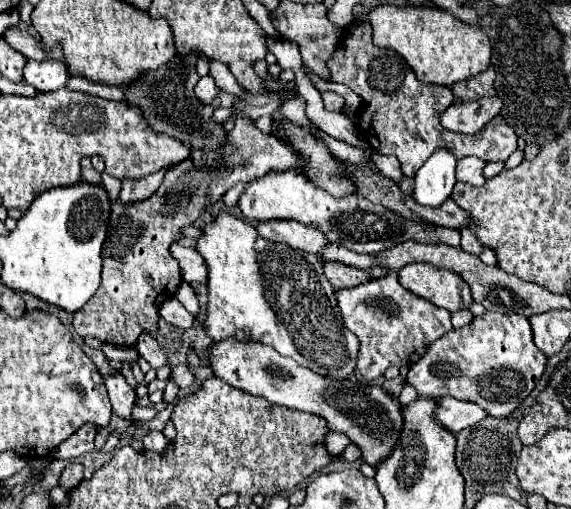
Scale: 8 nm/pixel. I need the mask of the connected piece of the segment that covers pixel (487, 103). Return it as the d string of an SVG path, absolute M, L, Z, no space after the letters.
M485 96L483 100L455 100L441 116L441 124L447 130L475 134L479 132L493 116L499 114L503 106L499 96Z

